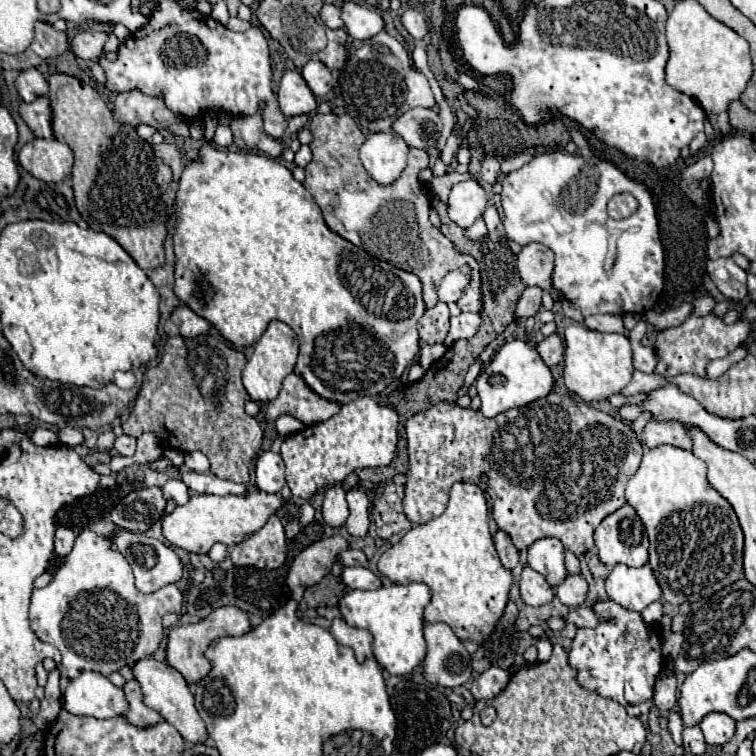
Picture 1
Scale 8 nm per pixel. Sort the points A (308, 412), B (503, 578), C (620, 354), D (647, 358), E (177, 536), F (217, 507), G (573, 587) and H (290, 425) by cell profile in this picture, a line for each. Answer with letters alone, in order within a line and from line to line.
A
B
C
D
E F
G
H

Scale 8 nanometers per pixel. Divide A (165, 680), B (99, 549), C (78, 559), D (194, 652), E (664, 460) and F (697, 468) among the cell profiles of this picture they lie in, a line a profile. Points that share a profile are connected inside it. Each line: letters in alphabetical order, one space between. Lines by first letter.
A
B C
D
E F

